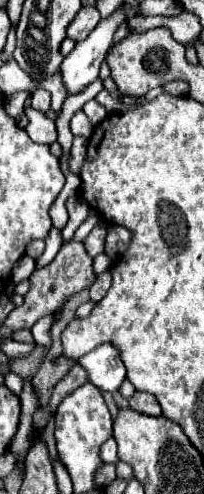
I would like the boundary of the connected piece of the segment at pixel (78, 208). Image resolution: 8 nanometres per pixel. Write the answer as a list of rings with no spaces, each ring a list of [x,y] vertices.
[[[73,196],[73,198],[67,200],[67,210],[69,210],[69,222],[67,222],[67,226],[61,230],[63,244],[73,238],[75,230],[77,230],[77,228],[83,224],[83,220],[87,218],[87,214],[89,214],[89,204],[87,204],[81,196]]]

